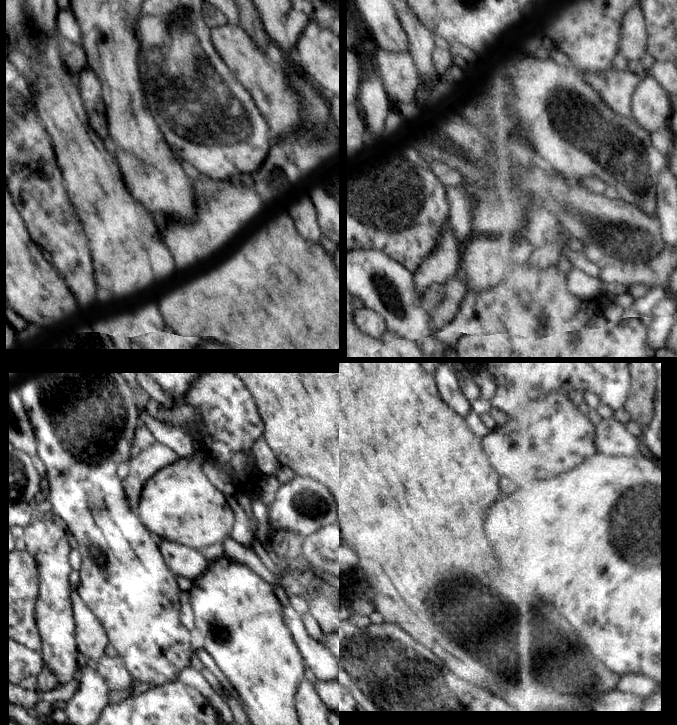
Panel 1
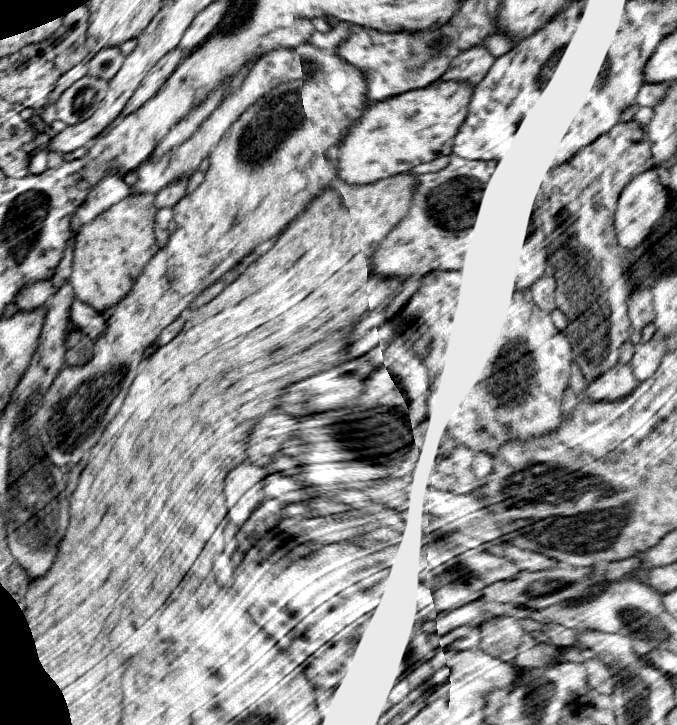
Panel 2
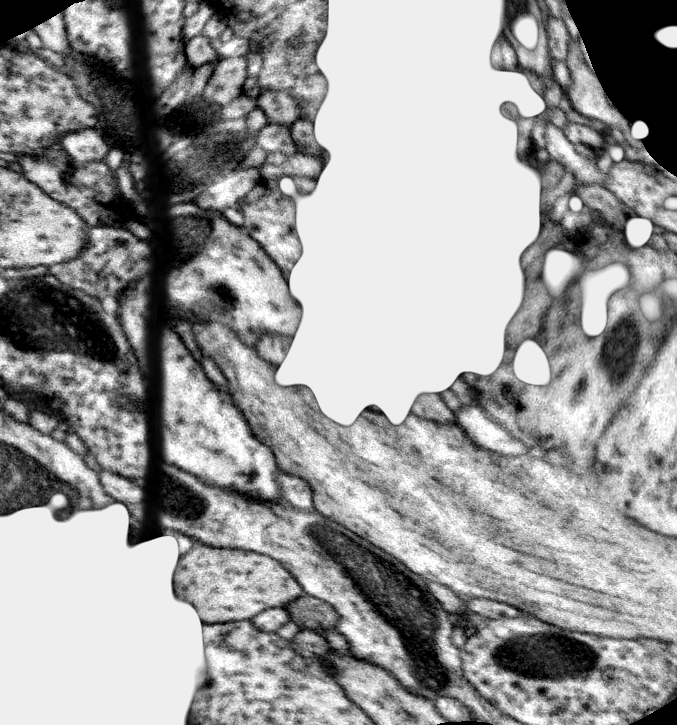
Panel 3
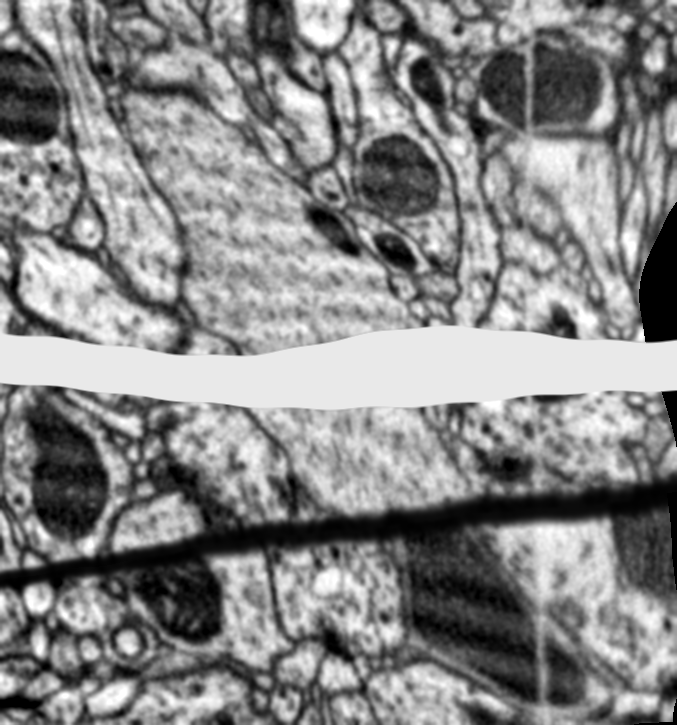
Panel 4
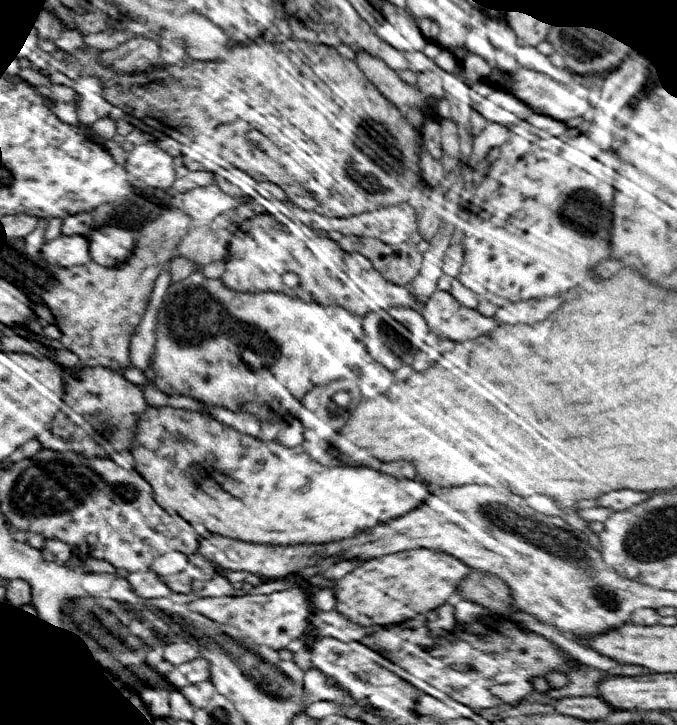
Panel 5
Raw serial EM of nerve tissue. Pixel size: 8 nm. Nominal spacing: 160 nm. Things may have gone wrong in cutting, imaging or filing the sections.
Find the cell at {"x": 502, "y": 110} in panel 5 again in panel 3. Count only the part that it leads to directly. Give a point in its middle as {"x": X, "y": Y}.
{"x": 561, "y": 148}

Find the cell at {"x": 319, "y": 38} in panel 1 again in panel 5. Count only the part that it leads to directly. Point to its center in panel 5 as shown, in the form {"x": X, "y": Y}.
{"x": 110, "y": 248}

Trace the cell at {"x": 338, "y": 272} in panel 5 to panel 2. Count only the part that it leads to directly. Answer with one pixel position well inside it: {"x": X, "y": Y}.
{"x": 506, "y": 359}

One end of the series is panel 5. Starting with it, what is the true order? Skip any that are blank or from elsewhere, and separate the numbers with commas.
5, 3, 2, 1, 4

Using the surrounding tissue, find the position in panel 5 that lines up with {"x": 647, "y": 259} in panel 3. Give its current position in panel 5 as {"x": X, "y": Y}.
{"x": 560, "y": 155}

